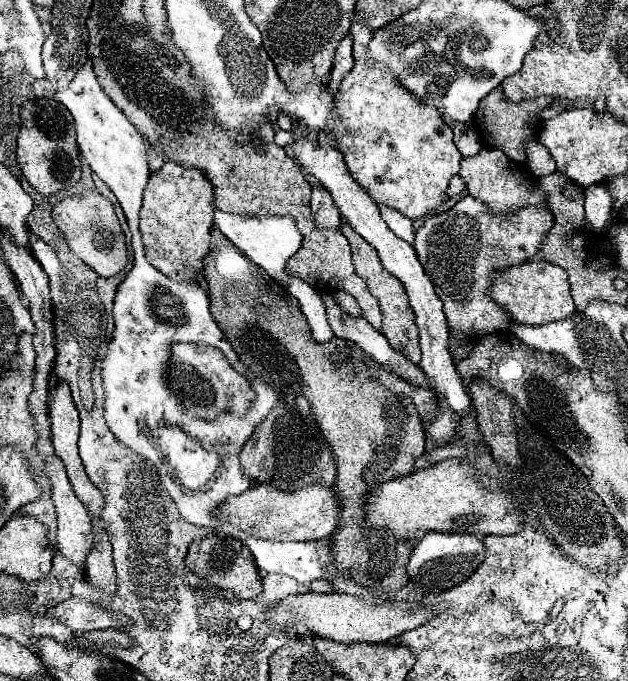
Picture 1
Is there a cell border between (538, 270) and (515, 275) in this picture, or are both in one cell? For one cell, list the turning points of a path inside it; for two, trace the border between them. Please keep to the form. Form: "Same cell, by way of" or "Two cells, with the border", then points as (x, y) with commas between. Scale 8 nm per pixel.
Same cell, by way of (527, 274)

